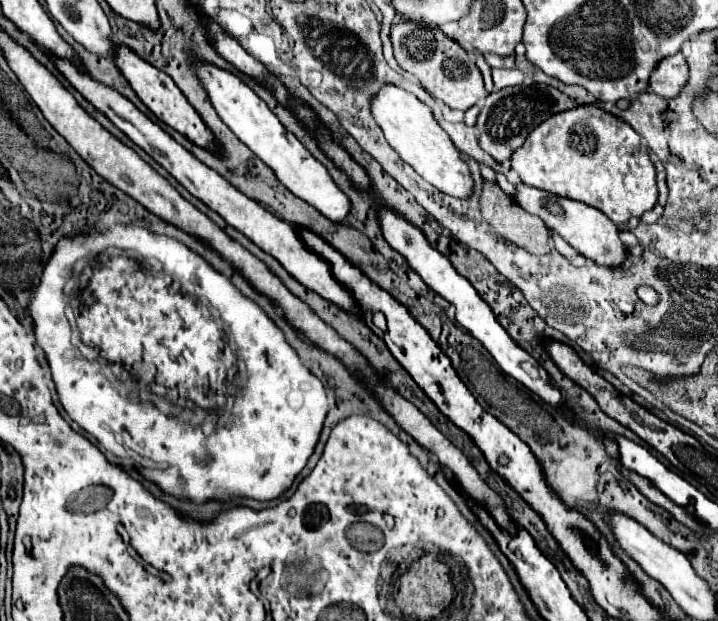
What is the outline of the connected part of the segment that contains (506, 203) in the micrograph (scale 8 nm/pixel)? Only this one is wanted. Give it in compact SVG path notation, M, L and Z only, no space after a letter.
M491 185L483 187L479 207L483 219L495 229L495 233L505 237L507 241L535 255L543 255L549 251L549 231L545 223L515 205L511 195L503 191L491 191Z

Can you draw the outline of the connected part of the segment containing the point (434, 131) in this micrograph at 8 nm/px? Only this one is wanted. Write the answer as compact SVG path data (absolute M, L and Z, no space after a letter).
M381 85L379 93L375 93L375 97L371 99L371 113L381 127L387 143L399 153L405 163L409 163L417 171L417 175L451 197L465 199L471 195L473 181L469 175L469 167L463 161L461 151L457 151L449 135L437 123L429 105L421 103L413 93L397 85Z

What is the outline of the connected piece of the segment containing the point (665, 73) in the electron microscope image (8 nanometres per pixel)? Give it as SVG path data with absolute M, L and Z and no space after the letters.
M681 53L665 57L659 63L659 69L651 73L651 85L647 89L661 97L675 97L687 83L687 71L687 61Z

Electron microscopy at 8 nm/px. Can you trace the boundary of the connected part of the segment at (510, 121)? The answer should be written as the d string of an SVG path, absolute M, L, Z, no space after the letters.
M525 83L517 87L507 87L501 91L493 91L487 95L485 105L477 117L477 133L479 133L479 145L485 149L495 161L503 163L505 159L511 157L511 153L523 145L525 137L543 121L553 117L553 113L567 111L571 107L577 107L579 103L565 93L561 93L555 87L541 85L541 83Z

